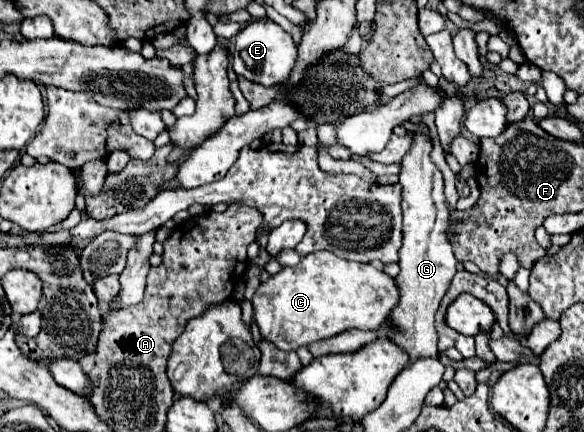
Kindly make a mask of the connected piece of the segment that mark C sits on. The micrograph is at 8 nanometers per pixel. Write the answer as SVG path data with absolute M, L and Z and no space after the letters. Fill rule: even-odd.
M322 250L304 256L298 266L282 268L280 274L262 282L252 298L252 306L262 338L270 340L280 350L310 346L314 356L356 352L378 340L378 332L364 330L380 330L388 320L392 306L396 306L396 282L370 264L348 262Z

